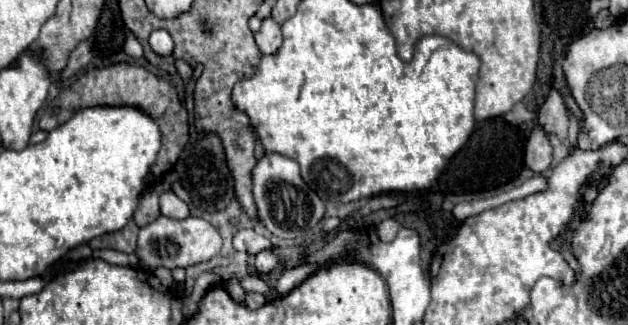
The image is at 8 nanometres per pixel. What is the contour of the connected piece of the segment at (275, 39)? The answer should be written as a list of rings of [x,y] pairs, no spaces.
[[[266,17],[262,21],[260,31],[254,33],[254,39],[256,39],[262,53],[276,53],[280,49],[280,45],[282,45],[280,25],[272,17]]]

